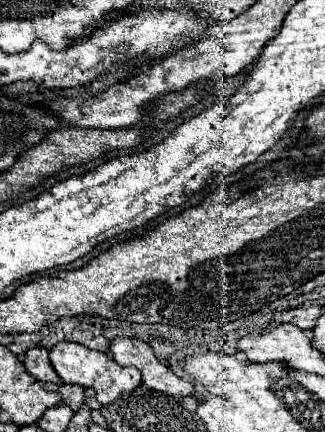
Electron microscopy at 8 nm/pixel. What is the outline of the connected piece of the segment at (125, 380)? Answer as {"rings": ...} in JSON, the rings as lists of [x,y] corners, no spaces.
{"rings":[[[56,343],[50,349],[50,361],[54,371],[60,375],[64,383],[76,383],[82,387],[92,387],[96,391],[96,399],[102,405],[112,403],[118,395],[132,391],[140,385],[140,371],[136,367],[122,367],[112,357],[102,351],[88,349],[80,343]]]}

